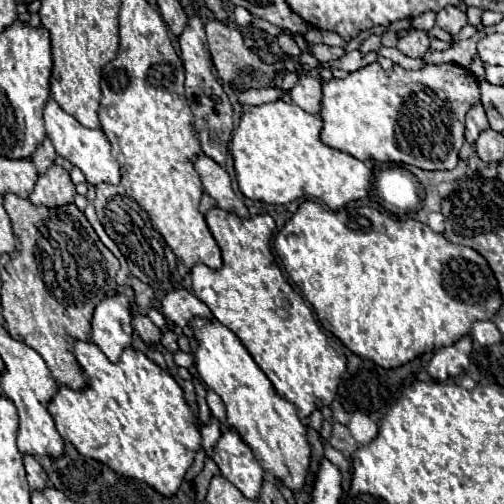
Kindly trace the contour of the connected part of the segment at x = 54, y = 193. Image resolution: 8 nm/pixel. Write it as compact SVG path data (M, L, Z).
M53 164L45 174L39 174L37 184L29 194L29 200L33 204L41 204L47 208L69 204L73 202L73 198L75 198L75 184L71 182L69 172L57 164Z

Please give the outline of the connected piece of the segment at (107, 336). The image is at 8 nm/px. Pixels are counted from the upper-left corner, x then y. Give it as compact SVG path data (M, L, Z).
M117 286L115 294L105 296L93 312L91 338L111 362L117 362L121 356L121 348L127 348L131 344L133 304L133 288Z

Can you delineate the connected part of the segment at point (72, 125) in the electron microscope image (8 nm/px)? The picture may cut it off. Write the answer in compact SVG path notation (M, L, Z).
M49 98L47 106L45 106L45 128L47 128L47 136L53 142L57 154L67 158L73 166L81 168L81 172L85 174L89 184L93 184L93 186L97 186L101 182L117 184L117 180L121 180L119 164L113 158L111 144L109 144L105 132L101 128L87 128L87 126L83 126L75 116L67 114L53 98Z

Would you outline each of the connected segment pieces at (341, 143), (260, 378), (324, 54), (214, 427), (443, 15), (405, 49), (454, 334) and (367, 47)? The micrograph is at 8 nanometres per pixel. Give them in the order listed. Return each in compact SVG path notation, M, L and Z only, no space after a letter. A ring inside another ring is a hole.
M377 62L357 70L357 72L351 72L347 74L345 78L337 80L337 78L331 78L329 82L323 82L323 98L321 98L321 120L323 120L323 130L321 130L321 140L329 146L329 148L335 148L335 150L341 150L341 152L347 152L351 156L355 156L357 160L377 160L377 162L395 162L395 164L411 164L411 166L417 166L421 170L453 170L457 166L457 160L459 160L459 148L463 144L463 130L465 130L465 124L463 124L463 118L465 118L465 112L479 102L479 86L477 86L477 80L475 76L463 68L463 66L457 66L457 64L427 64L423 70L405 70L401 66L393 66L391 70L383 70Z
M195 318L191 322L191 326L195 328L195 338L199 342L199 348L195 350L197 372L199 372L201 380L223 400L225 412L227 412L227 424L239 432L241 440L251 448L255 460L261 464L261 468L267 472L269 478L279 480L291 492L301 492L305 488L307 476L309 476L311 444L307 438L307 426L299 418L297 408L275 392L269 378L261 372L261 368L255 364L255 360L249 356L249 352L241 344L241 340L237 340L237 336L231 330L221 326L217 320L209 322L209 320L201 320L201 318Z
M313 44L311 52L317 56L319 62L331 62L331 60L339 60L345 56L345 48L331 48L325 44Z
M211 416L209 422L201 426L201 436L203 436L203 448L205 448L205 454L211 456L211 450L213 450L215 442L217 442L219 436L221 436L221 424L219 424L219 420L217 420L215 416Z
M457 6L443 8L441 12L437 12L437 26L455 36L463 26L467 26L467 14Z
M411 28L411 30L407 32L407 36L399 38L397 48L399 48L403 54L411 56L411 58L421 58L421 56L429 50L429 36L427 36L425 30L415 30L415 28Z
M305 200L299 210L293 214L293 218L281 228L281 232L275 236L275 252L277 256L281 258L285 270L289 272L291 280L301 288L303 296L307 298L307 302L313 306L313 311L321 326L329 332L333 332L353 354L361 356L361 358L367 358L367 360L373 360L375 364L379 364L381 368L397 368L397 366L403 366L407 362L411 362L413 358L425 354L425 352L435 352L439 348L445 348L445 346L451 346L455 344L461 336L469 334L471 326L475 320L487 320L487 318L493 318L495 312L501 308L501 294L499 294L499 288L497 288L497 280L491 272L491 268L487 266L485 258L481 254L477 254L475 250L467 248L467 246L457 246L457 244L451 244L449 240L445 240L441 234L435 234L431 232L431 228L427 224L421 224L417 220L405 220L405 222L397 222L385 214L381 214L379 210L375 208L341 208L337 212L333 210L325 210L321 204L317 202L309 202ZM445 266L451 266L449 274L445 272Z
M371 34L369 38L365 38L359 46L359 52L367 54L367 52L377 52L381 48L381 36L379 34Z

